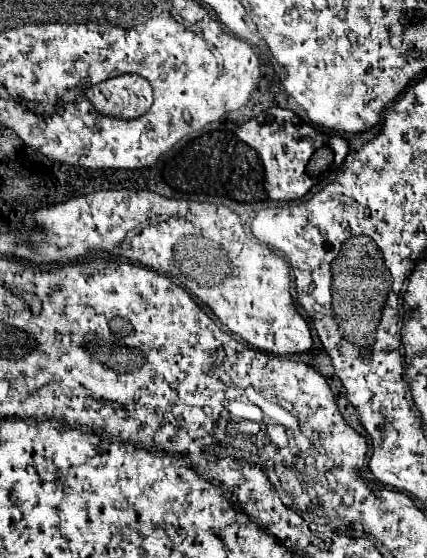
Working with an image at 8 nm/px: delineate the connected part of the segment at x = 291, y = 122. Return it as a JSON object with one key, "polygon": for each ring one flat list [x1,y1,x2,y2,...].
{"polygon":[[269,108,257,118,245,122,237,128,237,136,257,150,263,168,265,168,265,190,273,200,299,200,303,198,317,180,311,180,305,172,305,166,311,154,321,146,331,146,331,136,321,134,309,124,297,124,297,114,285,108]]}

